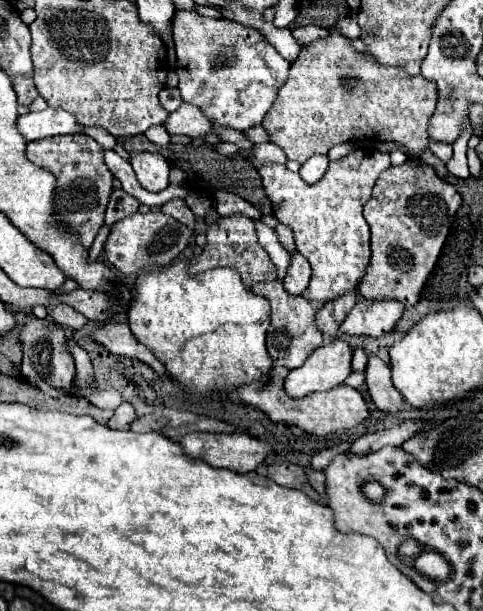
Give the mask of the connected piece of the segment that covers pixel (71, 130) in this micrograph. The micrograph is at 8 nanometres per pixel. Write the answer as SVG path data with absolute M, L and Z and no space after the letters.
M46 108L42 112L28 112L18 118L18 130L26 140L42 140L62 134L82 134L84 126L74 114L62 108Z

